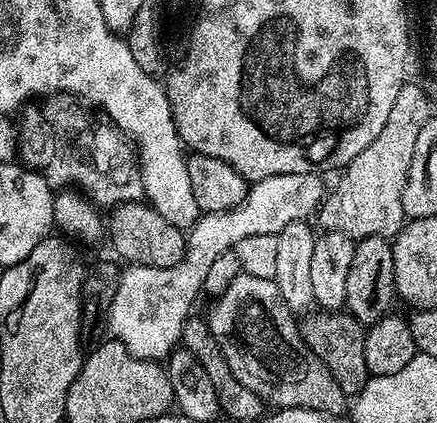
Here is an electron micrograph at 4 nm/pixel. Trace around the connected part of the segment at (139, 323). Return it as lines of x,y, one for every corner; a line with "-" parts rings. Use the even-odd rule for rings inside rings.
306,172
305,174
277,174
264,180
254,181
247,189
247,197
236,208
230,208
224,212
204,212
200,215
199,221
186,233
187,249
183,255
182,264
172,268
154,268
140,264
124,267
119,273
117,294
113,296
113,306
107,315
110,335
120,340
132,354
142,360
159,362
170,356
183,339
183,327
192,315
191,307
194,306
195,299
203,292
205,274
209,274
209,266
213,266
213,262
217,262
221,254
232,251
235,245
241,242
241,238
249,238
249,234
278,236
281,230
285,230
285,226
289,226
295,220
307,220
310,212
311,215
318,213
319,206
325,199
322,179
324,180
322,175

